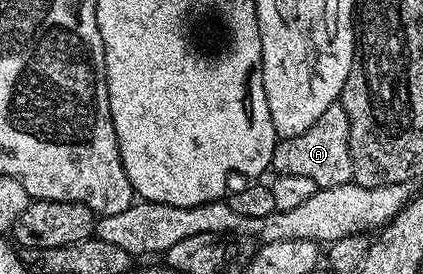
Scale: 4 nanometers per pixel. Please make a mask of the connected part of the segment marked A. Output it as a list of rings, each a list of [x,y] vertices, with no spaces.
[[[338,103],[327,107],[327,111],[323,111],[323,115],[319,115],[319,119],[314,125],[307,127],[307,131],[303,131],[303,135],[298,137],[283,137],[278,140],[273,152],[272,172],[275,171],[274,174],[277,175],[304,175],[306,179],[311,179],[311,183],[315,183],[318,189],[348,185],[353,180],[350,135],[351,127],[347,119],[347,111],[343,106]]]

